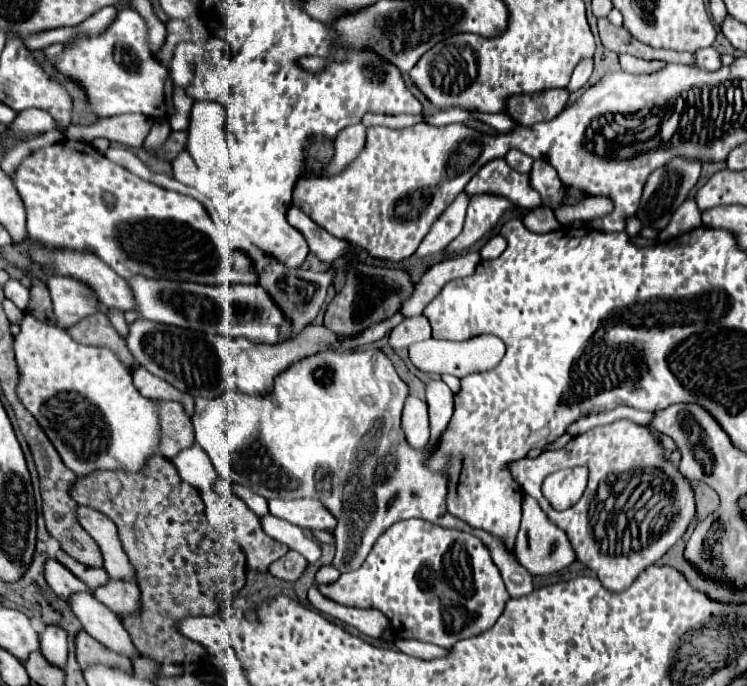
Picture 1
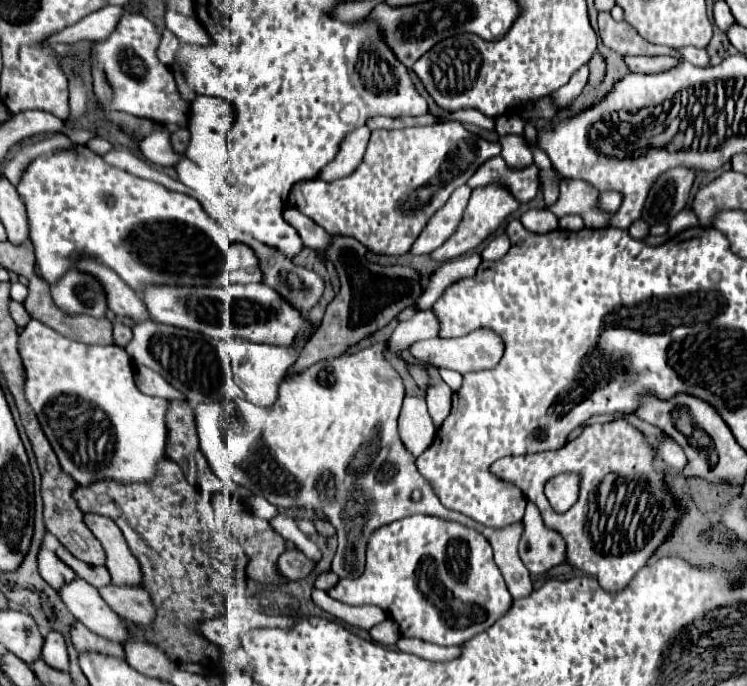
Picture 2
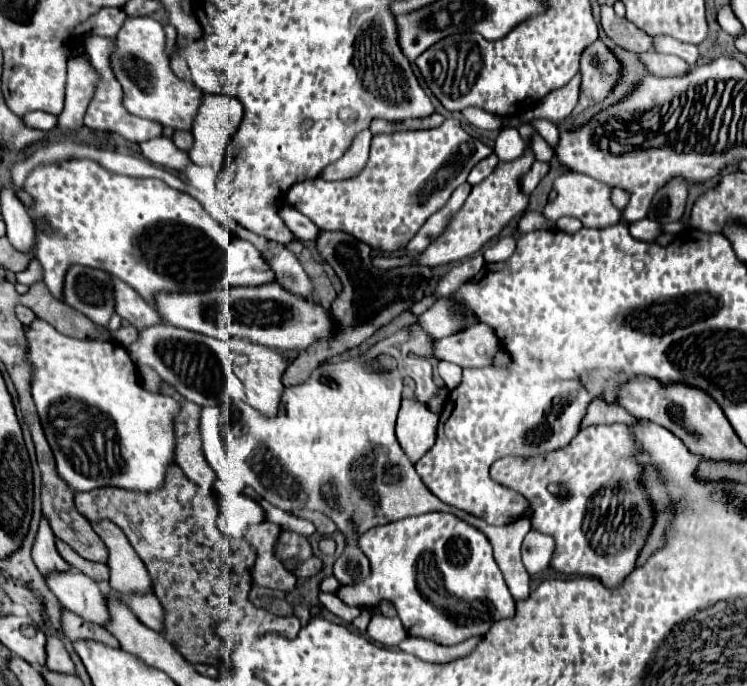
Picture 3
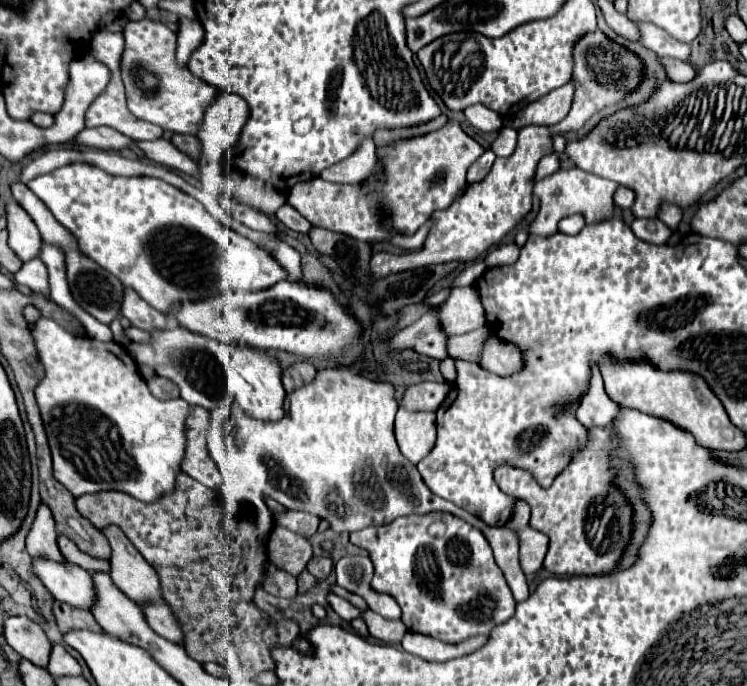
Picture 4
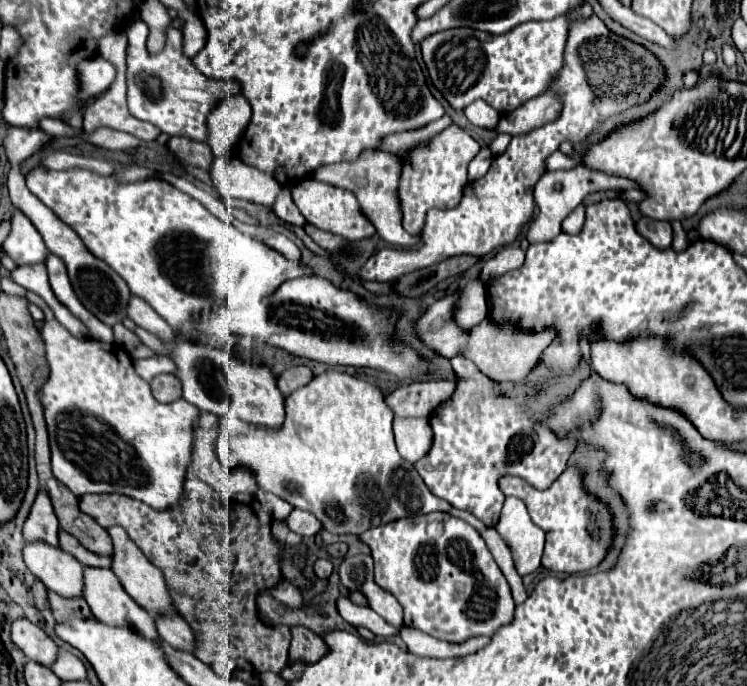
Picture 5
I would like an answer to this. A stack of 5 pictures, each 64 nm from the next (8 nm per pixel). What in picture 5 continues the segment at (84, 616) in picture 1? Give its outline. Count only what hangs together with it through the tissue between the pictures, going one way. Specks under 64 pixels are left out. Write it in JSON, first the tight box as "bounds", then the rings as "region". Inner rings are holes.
{"bounds":[24,542,84,596],"region":[[[44,542],[24,546],[24,562],[42,584],[64,596],[84,596],[84,566],[62,548],[52,548]]]}

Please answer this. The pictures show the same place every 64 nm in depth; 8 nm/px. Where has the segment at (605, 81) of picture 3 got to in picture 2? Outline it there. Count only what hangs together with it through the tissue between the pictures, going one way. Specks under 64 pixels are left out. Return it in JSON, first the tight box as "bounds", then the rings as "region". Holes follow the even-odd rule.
{"bounds":[588,52,606,86],"region":[[[596,52],[594,58],[588,62],[588,66],[590,66],[590,78],[588,78],[588,84],[590,84],[590,86],[598,86],[600,80],[602,80],[602,76],[604,76],[604,68],[606,68],[606,64],[604,64],[604,60],[600,58],[598,52]]]}

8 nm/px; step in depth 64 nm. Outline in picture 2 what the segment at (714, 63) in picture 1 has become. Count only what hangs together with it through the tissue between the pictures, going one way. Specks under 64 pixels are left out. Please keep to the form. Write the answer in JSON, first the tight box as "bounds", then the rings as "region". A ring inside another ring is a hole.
{"bounds":[680,46,710,68],"region":[[[688,46],[688,48],[682,48],[680,54],[684,56],[684,60],[688,60],[688,62],[694,64],[694,66],[702,66],[702,68],[710,66],[710,54],[708,54],[708,50]]]}

